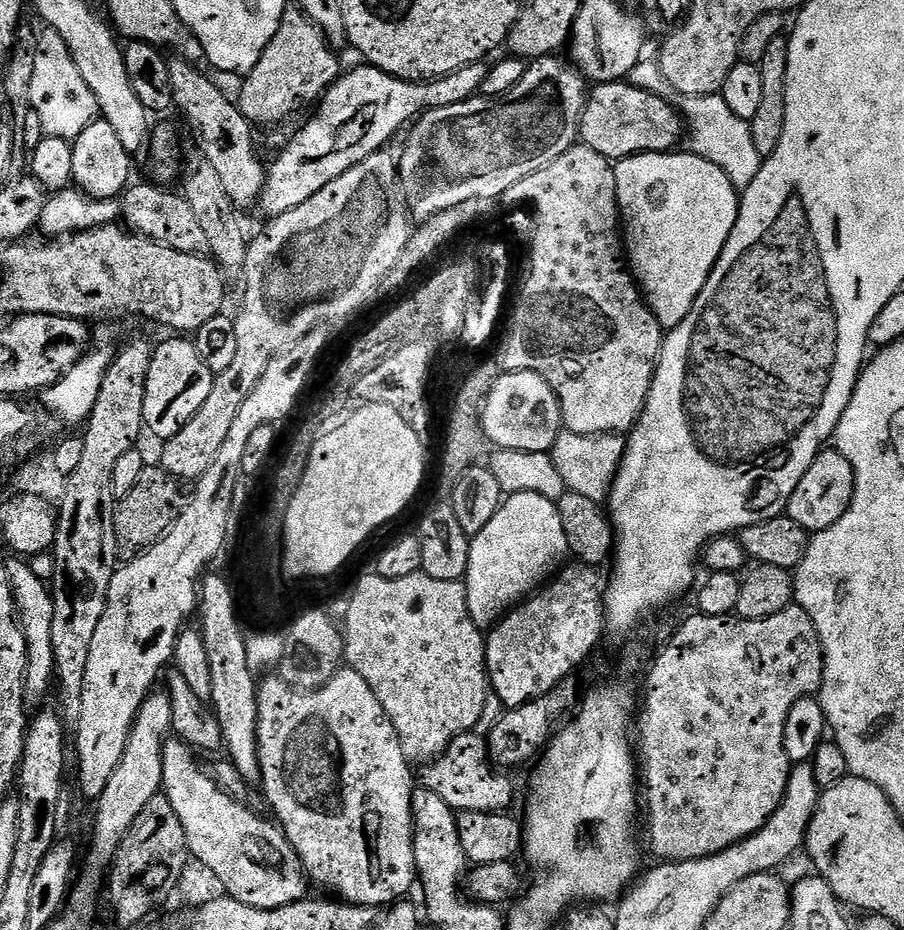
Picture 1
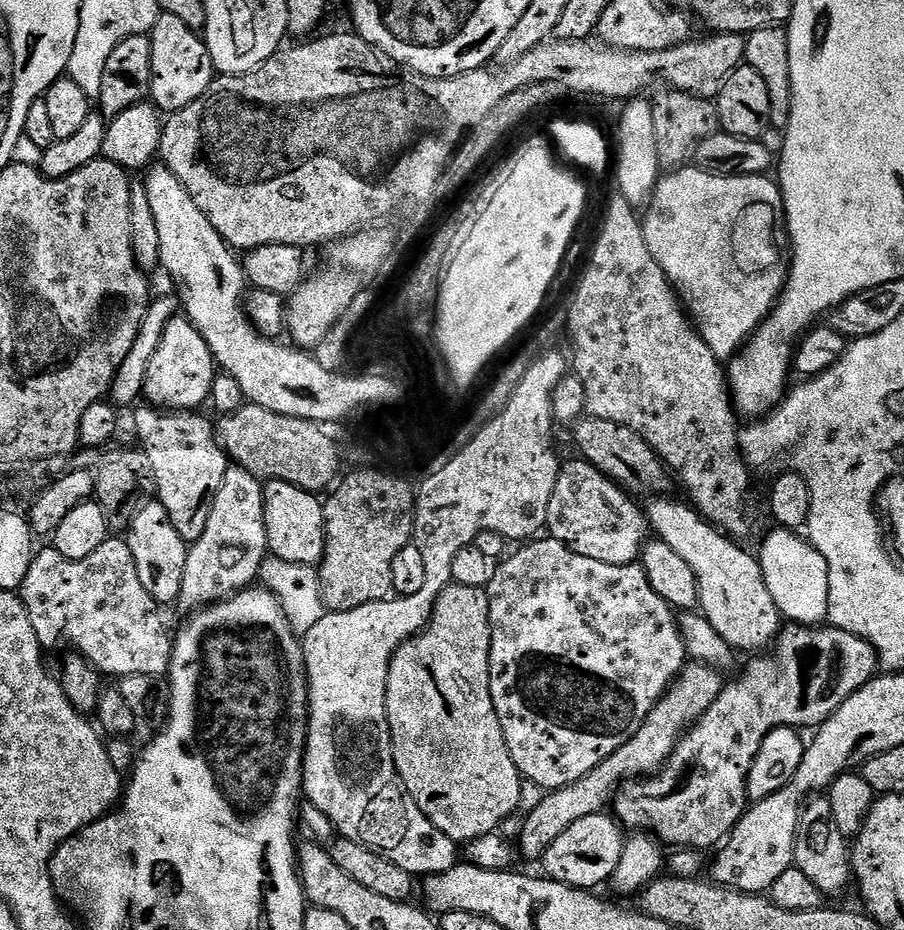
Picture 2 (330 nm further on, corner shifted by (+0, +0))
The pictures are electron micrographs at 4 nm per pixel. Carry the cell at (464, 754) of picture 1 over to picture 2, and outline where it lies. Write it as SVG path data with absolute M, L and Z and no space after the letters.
M788 622L781 627L780 635L774 641L775 648L776 660L772 656L764 656L768 654L757 655L749 659L752 661L733 684L723 685L714 706L710 706L710 710L706 710L706 714L702 714L680 737L671 758L658 774L651 778L623 781L616 789L614 816L625 829L650 830L651 835L664 846L676 844L672 846L715 849L749 807L746 778L766 734L775 728L805 730L823 724L831 718L834 710L838 710L838 706L842 706L842 702L846 702L846 698L866 686L866 682L870 682L878 672L876 651L862 638L841 628Z

